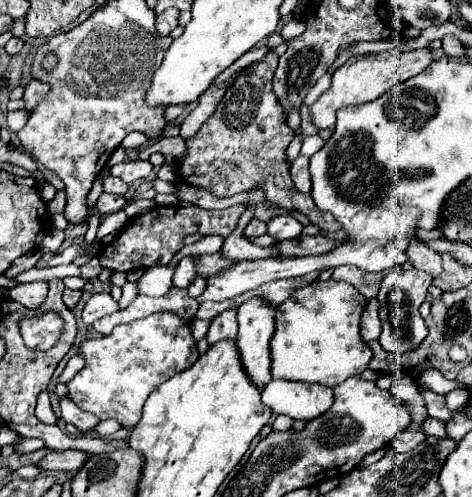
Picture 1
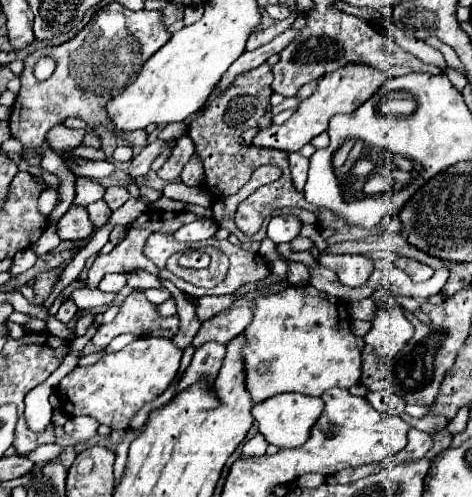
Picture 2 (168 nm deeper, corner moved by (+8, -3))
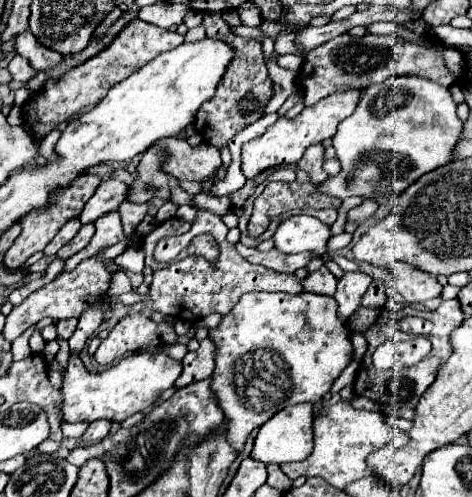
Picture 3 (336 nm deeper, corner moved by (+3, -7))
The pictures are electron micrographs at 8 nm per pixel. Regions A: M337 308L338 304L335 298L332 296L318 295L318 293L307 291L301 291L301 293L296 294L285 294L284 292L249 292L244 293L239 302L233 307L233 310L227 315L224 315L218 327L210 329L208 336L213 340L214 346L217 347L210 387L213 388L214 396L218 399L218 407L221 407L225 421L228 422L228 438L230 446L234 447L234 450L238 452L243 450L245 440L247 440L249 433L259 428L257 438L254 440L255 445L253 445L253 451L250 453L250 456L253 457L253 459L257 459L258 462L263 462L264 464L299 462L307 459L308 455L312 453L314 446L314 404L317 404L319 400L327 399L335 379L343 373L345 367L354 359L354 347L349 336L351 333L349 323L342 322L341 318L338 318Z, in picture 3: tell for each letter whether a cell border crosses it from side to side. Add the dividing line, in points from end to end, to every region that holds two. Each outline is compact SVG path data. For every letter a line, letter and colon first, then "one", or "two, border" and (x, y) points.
A: two, border (313, 404), (298, 402), (295, 405), (285, 406), (260, 428)

